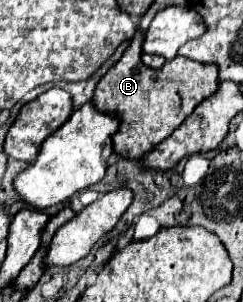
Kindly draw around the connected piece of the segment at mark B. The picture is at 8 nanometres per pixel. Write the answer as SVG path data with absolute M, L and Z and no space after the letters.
M131 42L121 60L99 80L91 102L103 114L119 118L119 128L111 136L113 152L123 158L139 160L153 150L153 146L165 140L203 98L209 98L209 94L217 90L217 82L217 66L201 64L183 56L153 70L141 60L141 42Z

